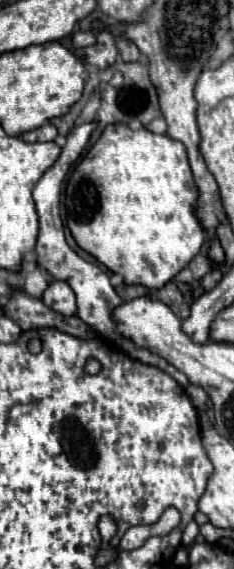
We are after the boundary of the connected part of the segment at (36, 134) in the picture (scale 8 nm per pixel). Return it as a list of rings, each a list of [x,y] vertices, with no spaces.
[[[47,123],[47,125],[39,127],[39,129],[33,129],[29,133],[23,133],[21,139],[27,141],[27,143],[47,143],[47,141],[55,141],[57,139],[57,129],[51,123]]]

